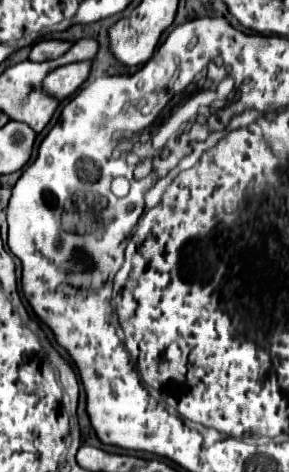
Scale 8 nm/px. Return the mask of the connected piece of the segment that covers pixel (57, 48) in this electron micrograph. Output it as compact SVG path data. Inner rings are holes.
M42 40L42 42L34 44L34 48L30 52L30 60L34 60L34 62L52 60L52 58L66 54L70 48L72 48L72 42L66 42L66 40Z

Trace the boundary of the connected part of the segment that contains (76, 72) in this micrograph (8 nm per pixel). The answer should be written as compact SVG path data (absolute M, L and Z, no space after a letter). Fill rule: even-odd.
M74 62L74 64L66 64L62 68L56 68L52 74L46 76L44 80L44 88L54 96L64 100L66 96L74 94L90 76L92 70L92 62Z

